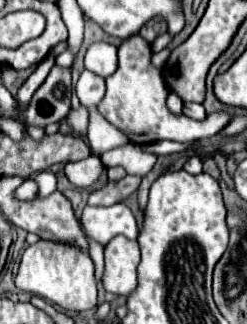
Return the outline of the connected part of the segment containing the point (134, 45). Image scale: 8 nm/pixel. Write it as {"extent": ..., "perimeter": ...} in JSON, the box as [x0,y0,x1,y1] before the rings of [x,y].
{"extent":[97,35,227,143],"perimeter":[[[131,35],[119,45],[119,67],[107,77],[107,93],[97,105],[97,111],[115,127],[119,127],[133,143],[155,143],[161,139],[191,143],[217,135],[227,123],[227,113],[211,113],[203,121],[195,121],[185,115],[175,115],[167,107],[169,87],[163,79],[163,71],[151,63],[151,45],[143,37]]]}

